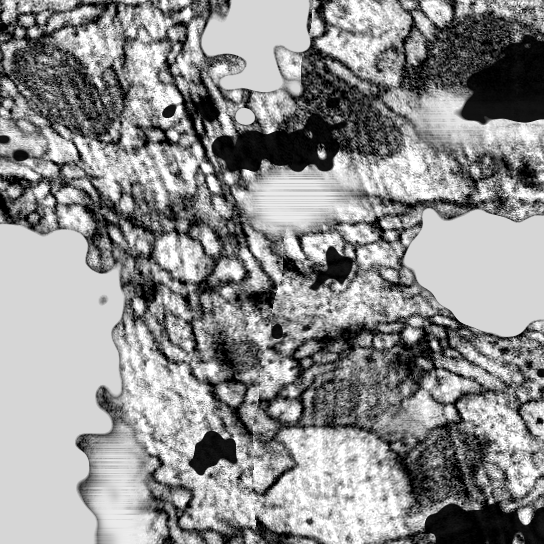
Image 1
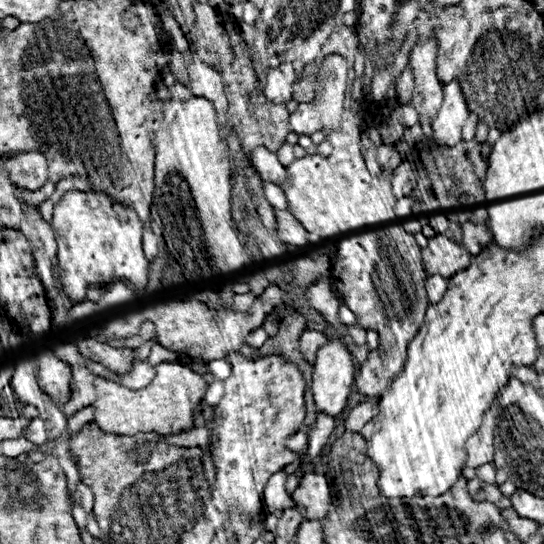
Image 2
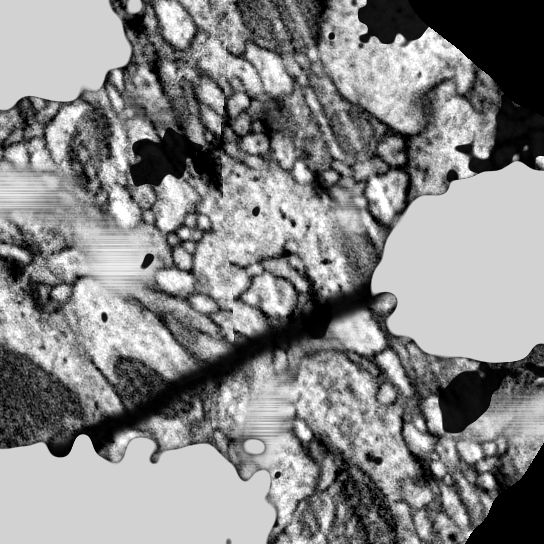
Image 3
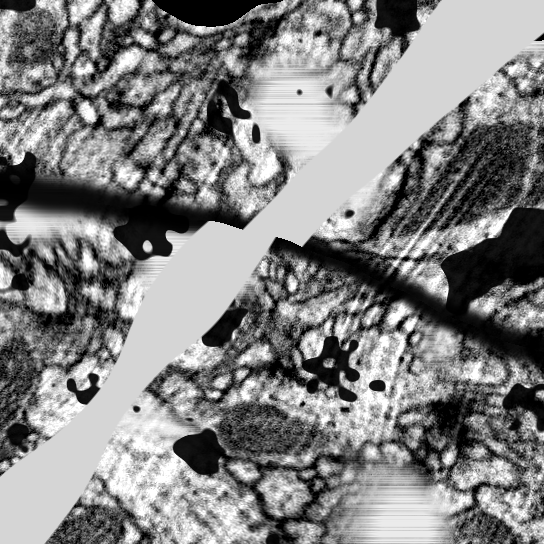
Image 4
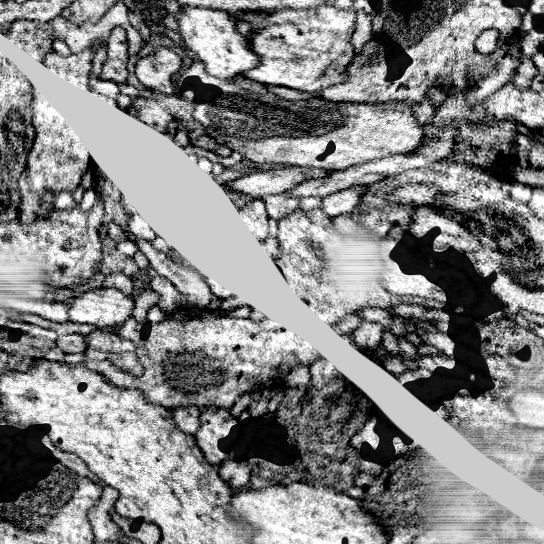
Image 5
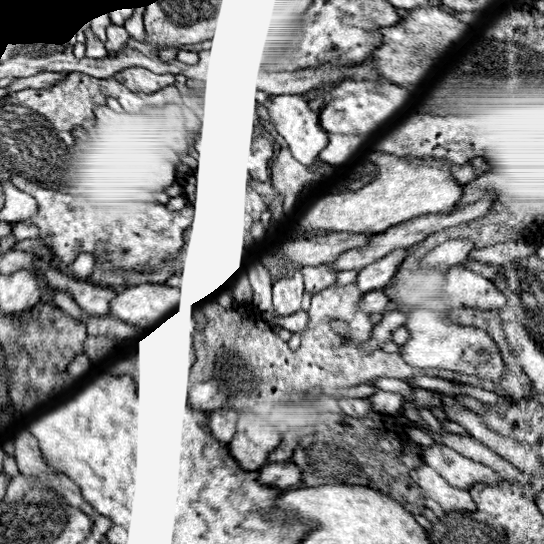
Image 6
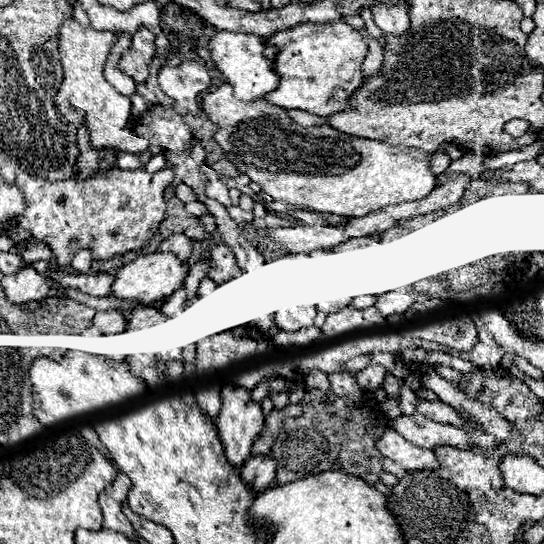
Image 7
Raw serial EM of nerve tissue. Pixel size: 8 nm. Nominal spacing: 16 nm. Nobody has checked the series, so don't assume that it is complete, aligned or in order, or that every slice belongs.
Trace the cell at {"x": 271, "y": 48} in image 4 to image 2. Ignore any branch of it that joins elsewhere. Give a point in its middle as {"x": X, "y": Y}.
{"x": 2, "y": 262}

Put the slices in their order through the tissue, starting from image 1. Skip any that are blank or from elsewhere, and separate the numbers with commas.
1, 6, 5, 7, 3, 2, 4

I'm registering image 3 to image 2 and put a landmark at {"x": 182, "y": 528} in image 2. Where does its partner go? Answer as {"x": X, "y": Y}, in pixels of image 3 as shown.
{"x": 390, "y": 543}

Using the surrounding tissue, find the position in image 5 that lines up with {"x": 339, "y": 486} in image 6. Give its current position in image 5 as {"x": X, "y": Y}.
{"x": 276, "y": 486}

